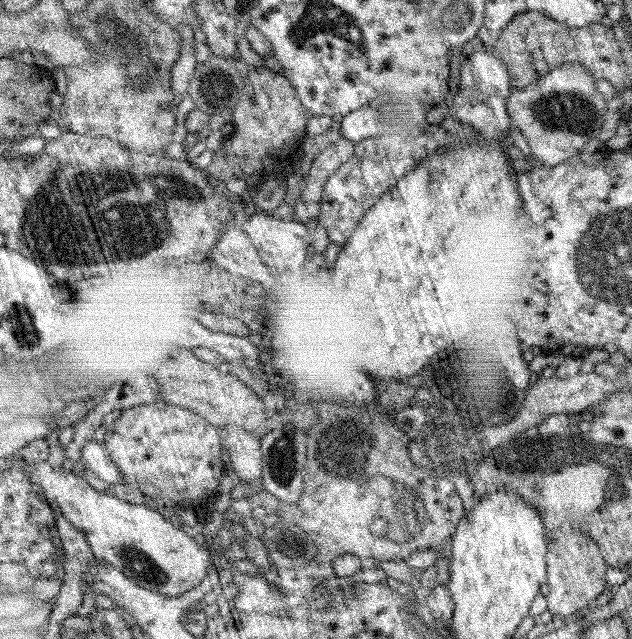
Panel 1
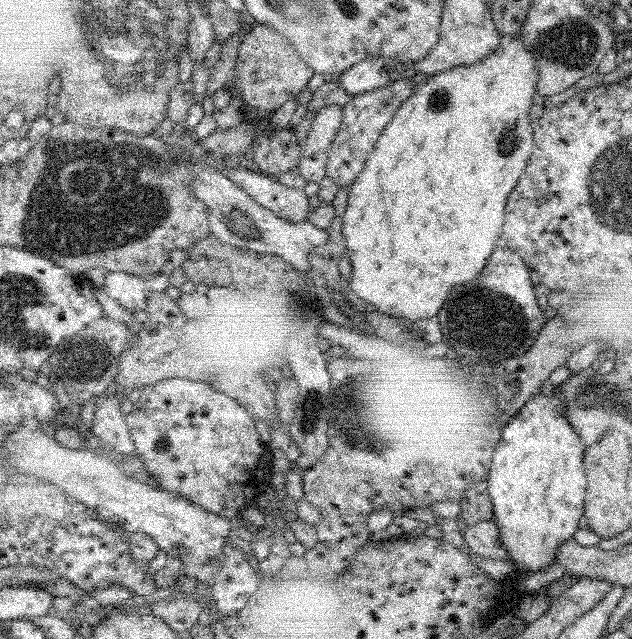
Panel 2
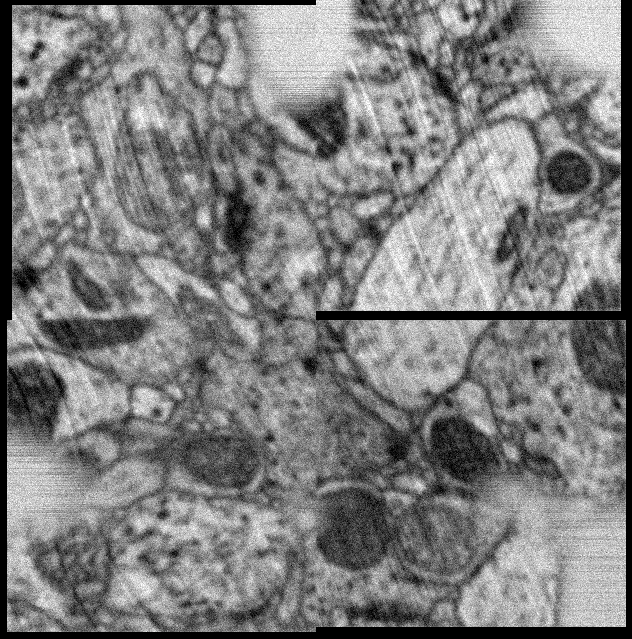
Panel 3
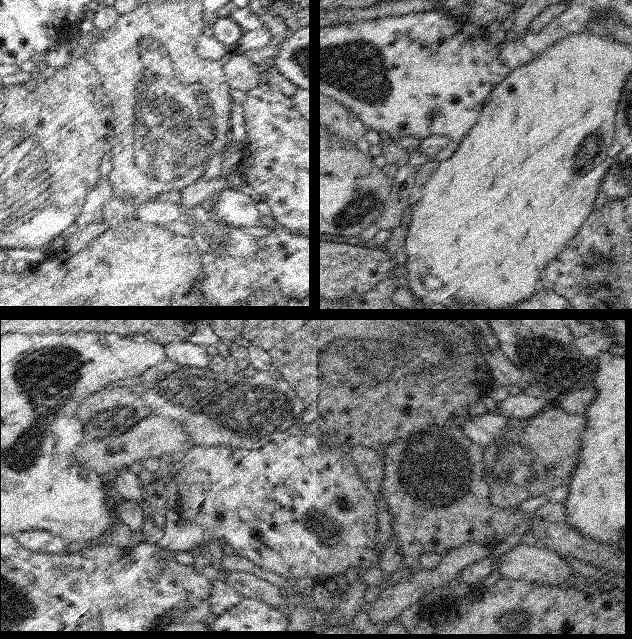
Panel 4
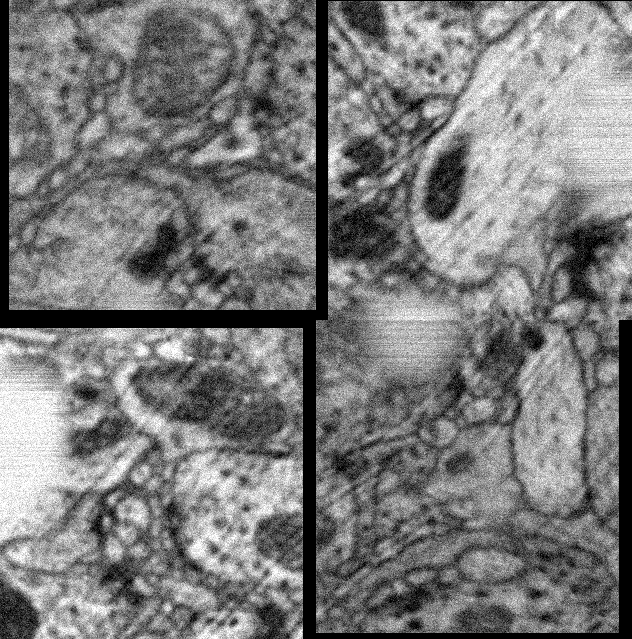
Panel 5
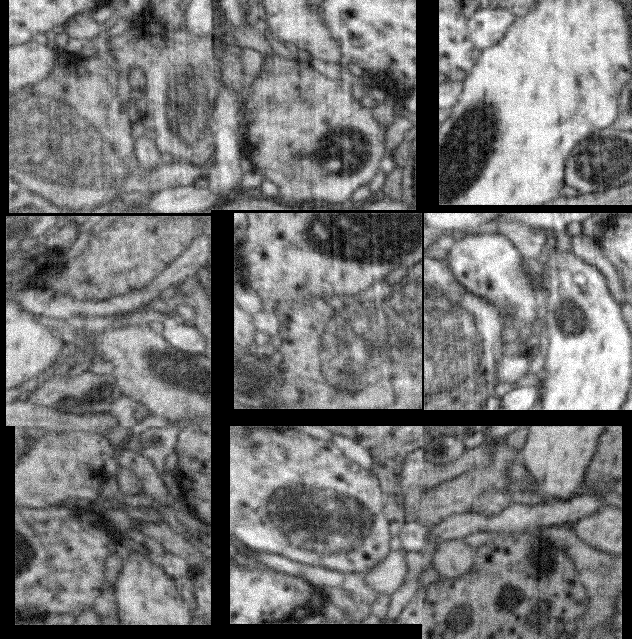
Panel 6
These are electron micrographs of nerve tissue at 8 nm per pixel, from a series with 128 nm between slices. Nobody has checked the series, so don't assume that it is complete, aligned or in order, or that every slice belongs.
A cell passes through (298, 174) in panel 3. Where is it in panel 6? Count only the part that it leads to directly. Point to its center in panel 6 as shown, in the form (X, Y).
(291, 17)

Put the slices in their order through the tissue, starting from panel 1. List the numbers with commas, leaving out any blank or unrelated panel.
1, 2, 3, 4, 5, 6

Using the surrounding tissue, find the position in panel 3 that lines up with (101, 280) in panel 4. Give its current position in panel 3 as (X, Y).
(91, 316)

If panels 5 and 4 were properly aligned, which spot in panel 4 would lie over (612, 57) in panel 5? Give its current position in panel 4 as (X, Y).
(624, 83)

